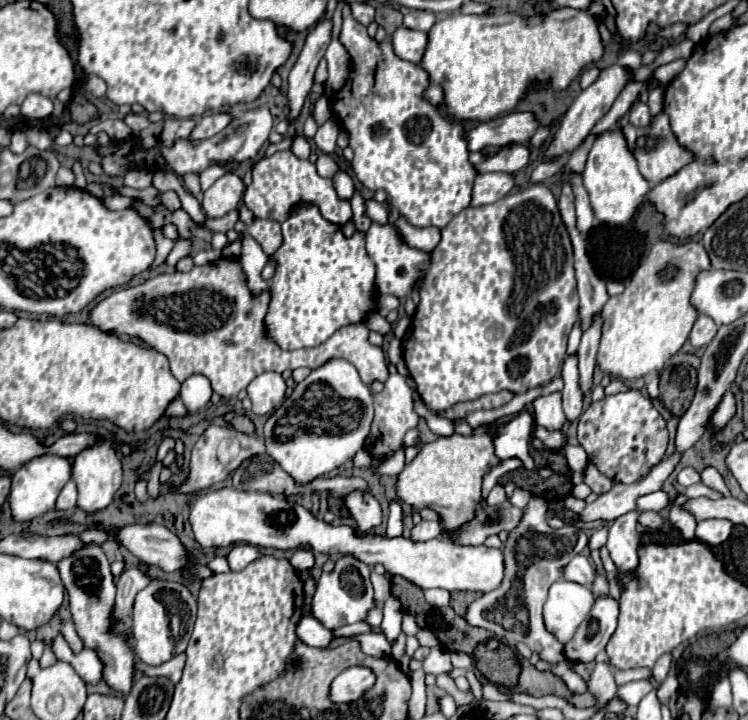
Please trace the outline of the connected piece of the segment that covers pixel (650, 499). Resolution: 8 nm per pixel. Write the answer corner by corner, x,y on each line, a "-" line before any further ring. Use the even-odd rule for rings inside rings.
657,490
657,492
651,492
651,494
645,494
645,496
639,496
637,498
637,508
639,510
653,510
653,512
659,512
663,508
669,508
671,506
671,498
667,492
663,490

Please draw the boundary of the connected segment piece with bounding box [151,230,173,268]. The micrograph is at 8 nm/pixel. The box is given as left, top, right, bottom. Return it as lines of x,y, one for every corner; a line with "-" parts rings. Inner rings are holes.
153,230
153,234
155,234
155,242
157,242
157,258
155,258
155,262
153,262
153,266
151,266
151,268
155,268
155,266
163,264
163,262
167,260
167,256
169,256
171,248
173,248
171,240
167,240
167,238
163,236
163,232
161,232
161,230

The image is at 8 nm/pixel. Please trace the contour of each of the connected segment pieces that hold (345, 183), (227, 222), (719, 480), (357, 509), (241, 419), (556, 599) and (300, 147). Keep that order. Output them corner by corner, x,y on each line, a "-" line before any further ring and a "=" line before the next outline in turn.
339,170
335,176
333,176
333,186
335,186
335,192
341,200
351,200
353,198
353,192
355,192
355,184
353,184
353,178
=
231,210
231,212
229,212
227,216
223,216
223,218
215,218
215,220
207,218
205,228
211,230
211,232
227,232
227,230
231,230
231,228
235,226
237,220
239,220
239,210
=
711,467
711,473
705,470
701,473
702,482
706,485
711,484
711,488
723,494
725,497
731,496
731,492
726,486
723,478
718,473
718,471
=
353,492
351,496
345,496
345,504
355,518
357,530
361,534
367,534
373,528
381,526
381,508
375,496
367,496
365,492
=
229,412
229,414
225,416
225,420
227,420
235,430
239,430
239,432
243,432
243,434
253,434
253,432
255,432
255,426
253,426
253,422
251,422
247,416
237,416
237,414
=
557,580
549,588
549,598
543,606
543,620
549,632
561,642
567,644
567,640
573,638
577,626
587,618
595,604
595,596
587,586
569,582
569,580
=
293,136
293,148
291,150
297,158
303,158
303,160
309,158
309,142
301,136

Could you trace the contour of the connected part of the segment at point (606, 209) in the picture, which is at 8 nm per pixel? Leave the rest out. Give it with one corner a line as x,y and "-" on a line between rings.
609,130
595,140
587,158
587,166
583,170
583,184
589,192
595,218
609,226
629,224
629,220
645,200
645,194
649,192
649,182
643,180
635,158
631,156
631,152
627,152
627,144
619,130

